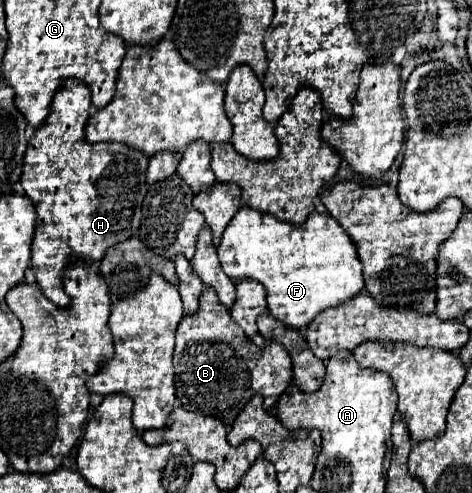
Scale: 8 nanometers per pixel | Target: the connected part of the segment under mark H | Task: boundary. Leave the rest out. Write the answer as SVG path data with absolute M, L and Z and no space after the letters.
M65 81L65 85L61 85L61 89L57 89L53 97L49 117L35 129L33 137L29 139L23 159L21 185L37 211L35 235L31 243L31 265L45 297L61 307L69 305L69 297L63 291L63 269L73 257L81 257L89 261L89 265L97 263L109 247L135 235L141 223L141 205L147 189L145 171L149 165L149 157L145 157L145 153L137 153L137 149L129 149L129 145L121 143L89 145L85 141L89 105L89 87L83 81Z

